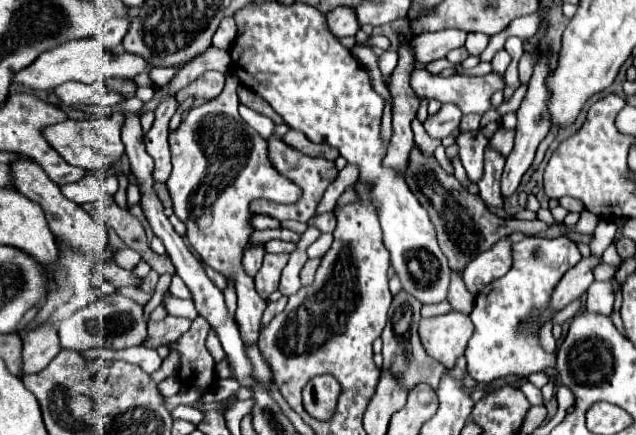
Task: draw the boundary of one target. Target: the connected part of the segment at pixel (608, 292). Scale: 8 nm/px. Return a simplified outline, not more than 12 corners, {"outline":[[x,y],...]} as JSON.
{"outline":[[612,281],[588,287],[586,309],[610,315],[614,307]]}

